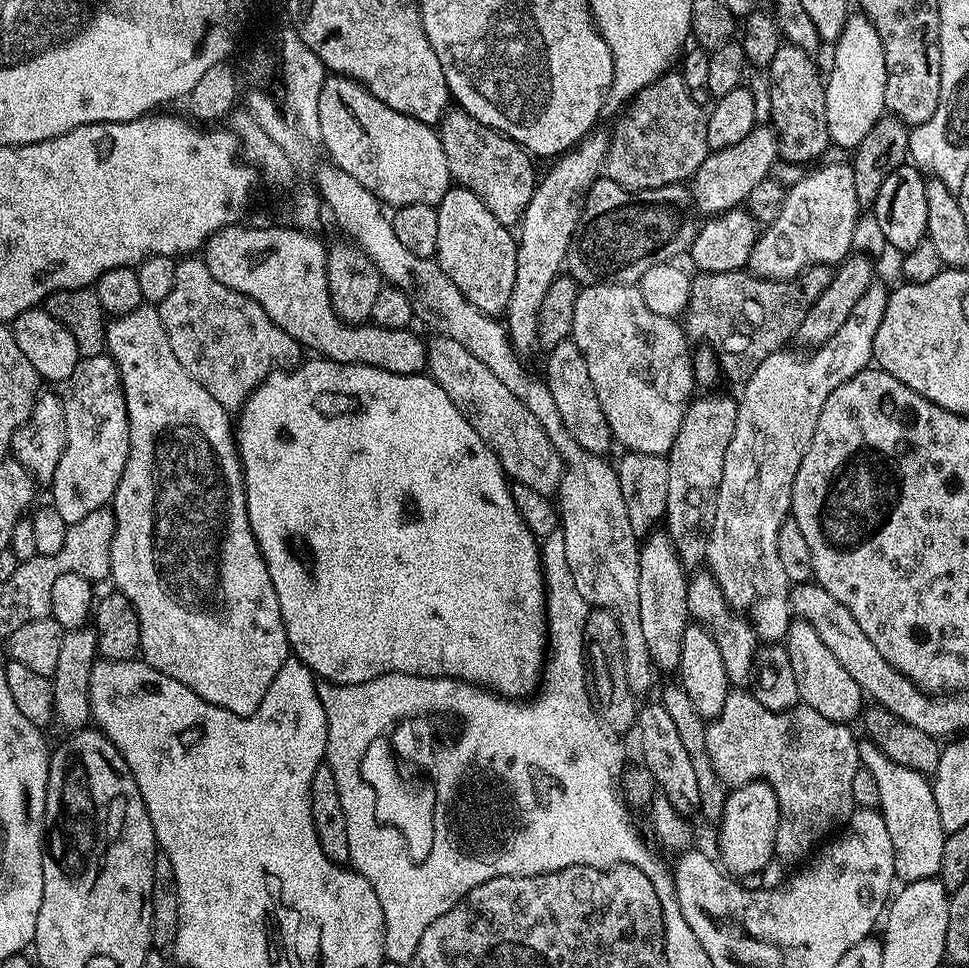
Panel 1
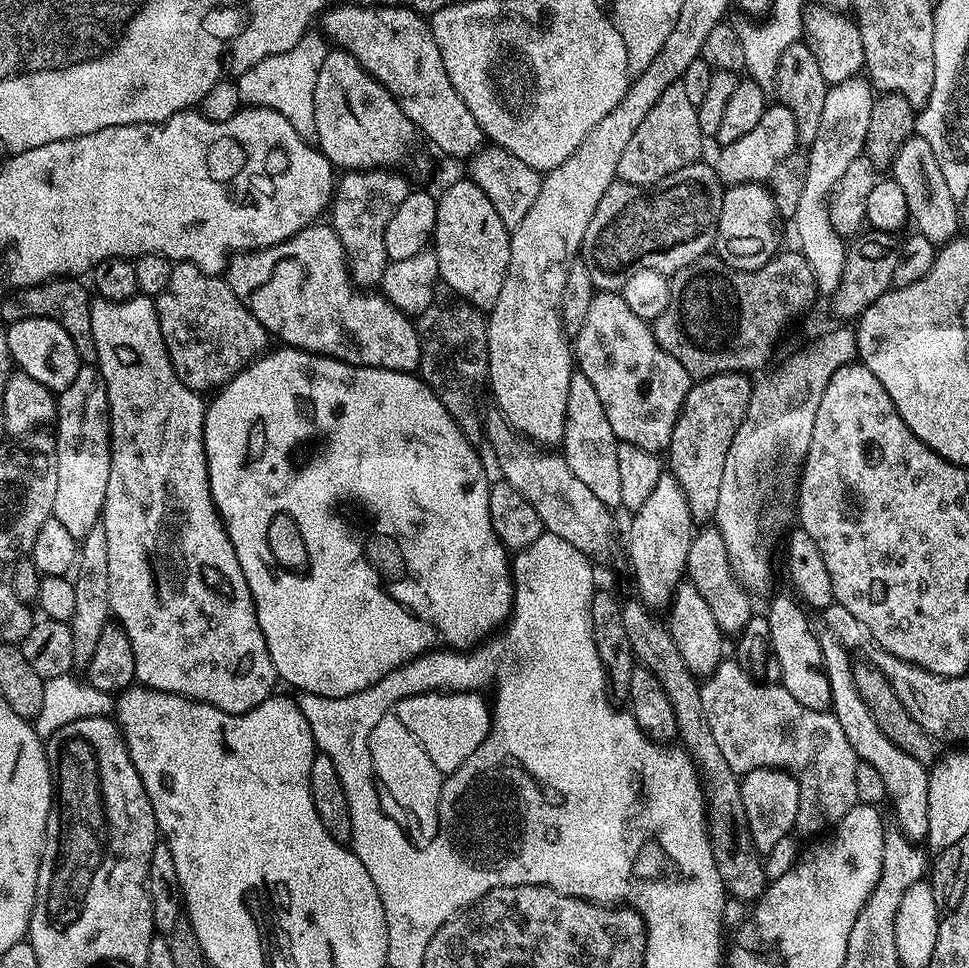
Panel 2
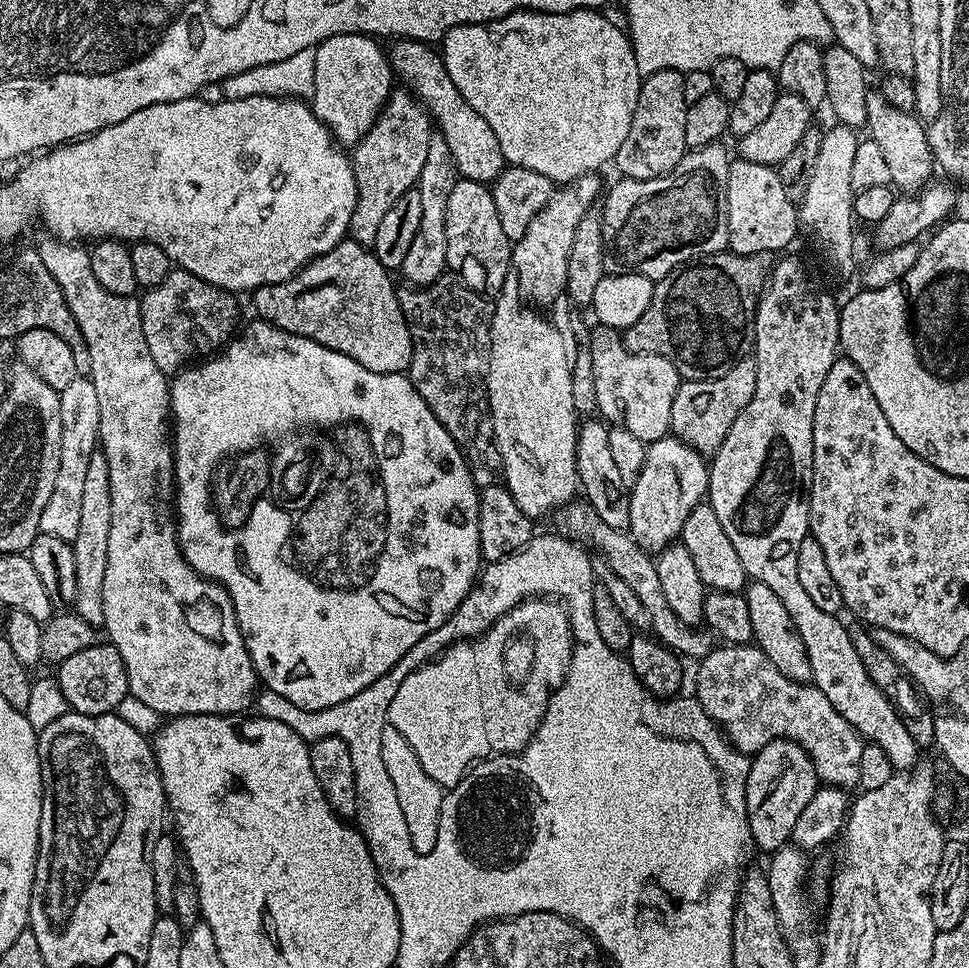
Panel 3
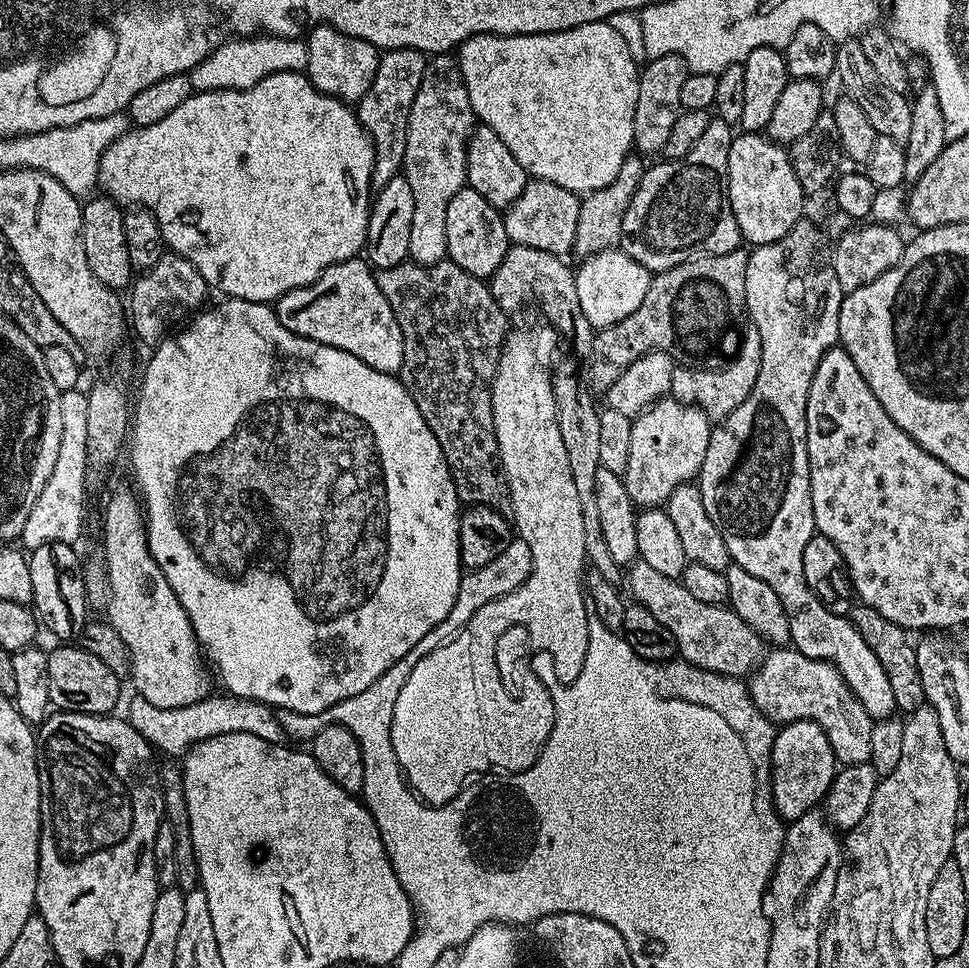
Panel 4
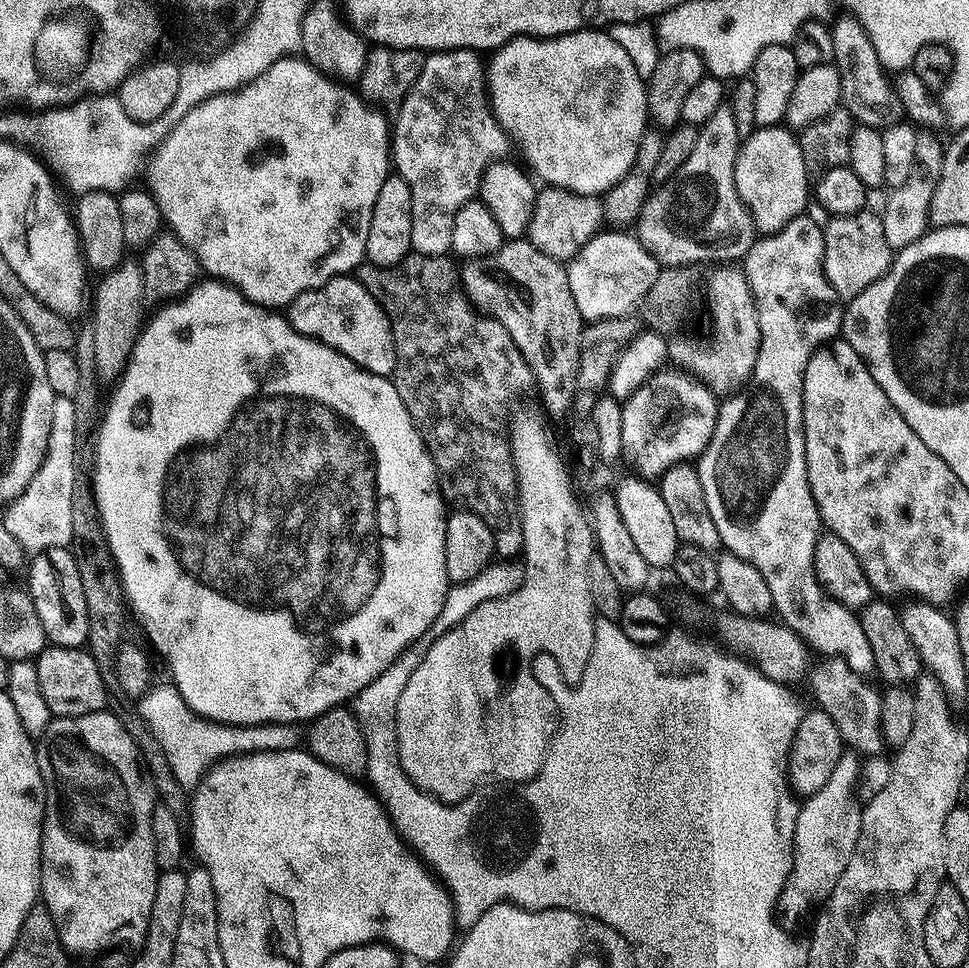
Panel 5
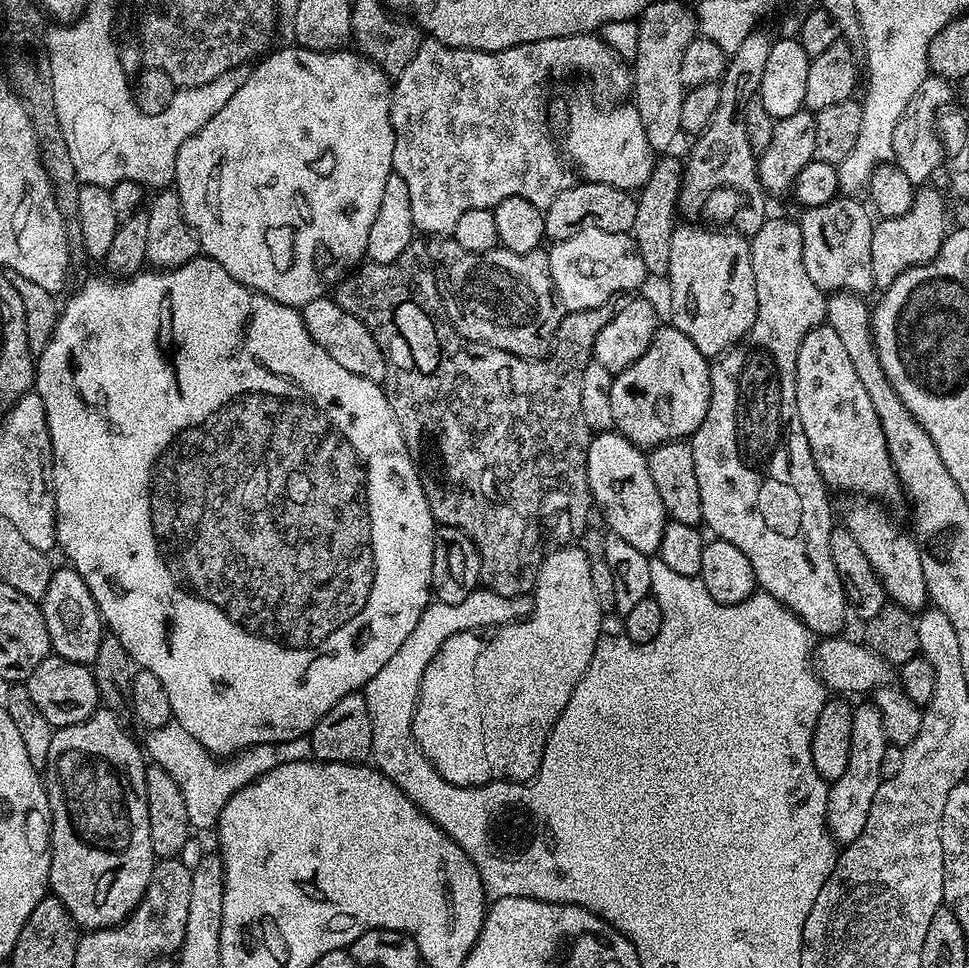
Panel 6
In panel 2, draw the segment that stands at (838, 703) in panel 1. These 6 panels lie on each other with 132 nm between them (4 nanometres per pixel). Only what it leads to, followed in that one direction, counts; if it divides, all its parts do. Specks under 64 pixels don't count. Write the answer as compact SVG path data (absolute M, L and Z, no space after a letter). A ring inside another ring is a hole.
M789 596L774 597L766 609L770 622L772 653L776 655L776 661L780 667L779 683L783 684L786 690L790 690L790 695L797 702L802 702L802 706L810 710L826 712L832 707L832 699L830 698L830 678L826 678L820 649L820 637L815 631L812 633L812 624L804 614L805 609L801 603Z

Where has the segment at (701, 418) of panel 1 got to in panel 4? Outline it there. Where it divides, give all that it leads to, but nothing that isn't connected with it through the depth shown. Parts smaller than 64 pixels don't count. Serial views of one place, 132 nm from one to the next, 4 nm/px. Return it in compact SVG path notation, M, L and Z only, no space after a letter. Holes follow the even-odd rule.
M748 326L743 329L740 338L740 349L733 360L722 368L689 368L676 366L672 370L671 395L684 404L692 404L708 415L709 421L725 420L754 390L754 382L758 382L758 370L762 370L762 338L758 330Z

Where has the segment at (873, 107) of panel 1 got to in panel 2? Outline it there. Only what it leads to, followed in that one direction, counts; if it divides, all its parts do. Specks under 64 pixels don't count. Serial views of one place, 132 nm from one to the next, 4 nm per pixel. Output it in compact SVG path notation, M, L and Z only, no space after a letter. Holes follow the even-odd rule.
M853 78L841 84L831 85L826 94L826 103L822 106L822 122L818 125L818 138L807 145L808 165L806 166L806 190L802 190L802 198L798 201L798 210L794 217L796 224L796 240L798 251L810 262L810 270L814 270L816 291L821 297L830 298L842 278L842 266L846 262L846 240L839 236L832 225L832 209L830 197L840 179L846 174L850 162L858 158L864 151L867 126L869 125L871 106L874 101L874 89L867 79Z

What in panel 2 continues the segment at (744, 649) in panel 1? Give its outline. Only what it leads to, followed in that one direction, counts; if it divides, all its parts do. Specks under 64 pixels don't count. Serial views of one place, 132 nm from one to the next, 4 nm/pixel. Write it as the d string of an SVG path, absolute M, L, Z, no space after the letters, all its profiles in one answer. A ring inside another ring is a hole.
M704 526L693 535L690 542L690 554L686 554L687 583L698 589L698 594L710 606L714 613L714 622L725 634L739 634L750 622L754 614L753 597L738 582L734 570L730 566L730 554L726 552L726 541L715 526Z

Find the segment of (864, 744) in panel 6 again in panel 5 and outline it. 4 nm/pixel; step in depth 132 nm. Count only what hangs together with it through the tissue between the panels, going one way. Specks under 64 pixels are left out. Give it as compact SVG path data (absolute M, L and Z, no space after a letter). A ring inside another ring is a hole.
M846 750L842 758L838 758L826 786L801 803L798 826L794 826L792 869L778 905L779 919L785 925L796 924L808 911L811 913L828 897L830 890L834 890L834 882L842 878L842 870L850 866L850 858L858 846L864 813L858 795L861 763L861 753Z

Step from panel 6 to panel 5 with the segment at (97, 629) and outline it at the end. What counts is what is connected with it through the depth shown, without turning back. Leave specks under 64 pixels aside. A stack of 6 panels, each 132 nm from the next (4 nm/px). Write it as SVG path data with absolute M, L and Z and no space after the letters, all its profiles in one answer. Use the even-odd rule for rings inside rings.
M51 548L48 553L37 552L31 557L27 572L26 591L34 602L34 610L38 610L38 622L42 622L47 643L58 648L84 648L90 627L81 575L72 551Z

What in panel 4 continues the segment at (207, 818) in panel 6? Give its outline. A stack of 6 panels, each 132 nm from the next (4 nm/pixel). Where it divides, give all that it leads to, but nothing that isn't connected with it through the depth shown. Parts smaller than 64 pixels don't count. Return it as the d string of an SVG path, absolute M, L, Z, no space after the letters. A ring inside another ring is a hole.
M134 694L130 696L126 718L153 749L180 756L187 753L188 749L199 741L230 733L230 728L238 728L238 704L234 704L234 697L219 695L204 697L190 706L161 708Z

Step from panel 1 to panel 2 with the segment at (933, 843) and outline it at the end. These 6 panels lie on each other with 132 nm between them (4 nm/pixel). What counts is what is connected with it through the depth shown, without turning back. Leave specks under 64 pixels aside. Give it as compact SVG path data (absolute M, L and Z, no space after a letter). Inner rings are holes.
M826 630L821 631L819 637L826 678L830 678L832 715L838 718L838 726L842 726L842 731L846 734L850 746L854 746L856 759L870 762L874 770L878 770L880 777L886 781L887 803L892 804L892 810L896 814L895 827L913 842L927 841L927 831L930 830L929 787L927 785L929 769L922 762L918 762L918 758L910 758L906 750L898 750L898 746L894 746L894 742L890 742L890 738L882 734L878 722L874 722L866 702L862 702L854 686L853 657L849 649L844 648L842 642L838 642L838 638L834 638Z

